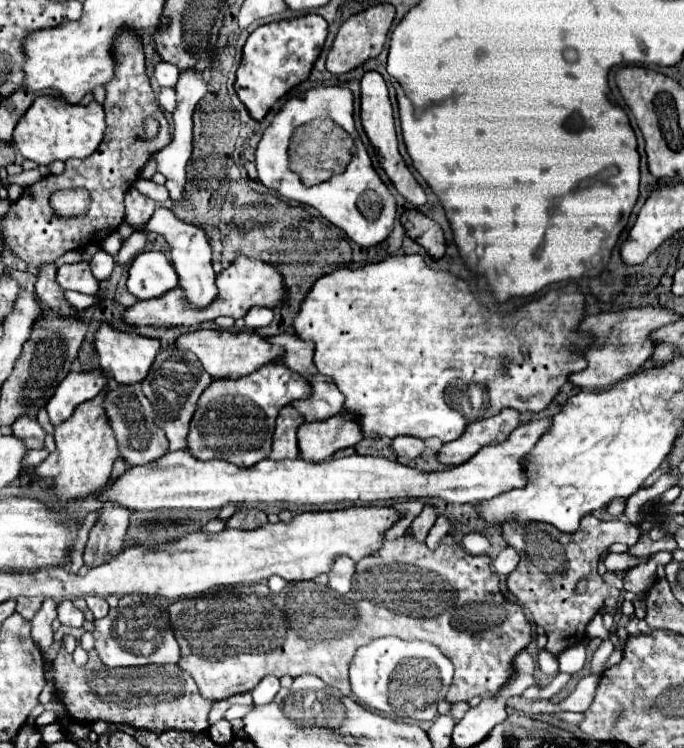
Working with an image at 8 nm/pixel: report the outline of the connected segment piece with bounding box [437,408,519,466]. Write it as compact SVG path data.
M505 408L501 414L489 418L471 422L465 430L465 434L453 442L445 442L441 450L437 452L437 460L445 466L459 466L467 462L473 454L481 450L481 446L505 442L505 438L519 426L519 412Z

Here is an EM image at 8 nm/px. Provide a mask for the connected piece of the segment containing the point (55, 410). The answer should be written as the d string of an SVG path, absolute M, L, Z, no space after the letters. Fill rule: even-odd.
M101 370L69 374L61 382L61 386L57 386L53 398L47 404L47 412L53 426L59 426L63 420L67 420L81 402L95 398L99 392L107 388L107 384L109 384L109 378L105 378Z

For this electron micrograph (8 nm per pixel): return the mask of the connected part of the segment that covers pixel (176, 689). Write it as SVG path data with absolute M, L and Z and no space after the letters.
M61 648L53 660L53 668L57 696L65 704L69 716L77 722L93 724L95 720L105 720L149 732L205 732L209 728L209 710L213 702L199 694L193 678L181 672L177 664L131 668L131 688L121 688L123 682L129 682L127 670L111 670L103 666L95 650L89 650L89 662L85 666L77 666L65 648Z

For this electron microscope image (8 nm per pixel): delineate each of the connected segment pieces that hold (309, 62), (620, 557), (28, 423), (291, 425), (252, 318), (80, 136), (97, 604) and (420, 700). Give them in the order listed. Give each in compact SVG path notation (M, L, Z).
M307 14L291 20L279 20L259 26L243 48L243 60L237 70L235 90L255 120L263 120L271 106L293 86L307 80L327 38L327 22L319 14Z
M609 554L603 564L605 564L607 572L619 572L619 570L631 570L637 564L647 562L647 560L649 558L637 558L637 556L631 556L631 554Z
M21 416L11 428L13 428L13 436L21 438L21 442L25 442L27 448L43 448L45 430L39 426L35 418Z
M285 406L279 412L275 434L273 434L273 448L269 458L271 460L283 460L283 458L299 458L299 446L297 446L297 428L305 422L305 418L293 408Z
M255 306L255 308L251 308L247 312L247 316L243 320L245 320L245 326L251 328L251 330L263 328L263 326L269 326L271 324L273 310L271 308L259 308L259 306Z
M39 96L25 112L25 116L17 122L13 132L13 142L19 152L37 164L49 164L55 160L69 158L87 158L91 156L103 140L105 132L105 112L103 106L95 100L87 106L83 104L67 104L53 96Z
M89 596L89 598L85 598L85 600L87 600L87 606L89 606L89 610L93 612L95 618L103 618L103 616L107 616L109 606L107 606L107 600L105 600L105 598Z
M385 636L361 646L351 662L349 680L355 700L371 710L391 718L435 720L437 702L441 702L451 686L453 664L429 642L407 642Z

